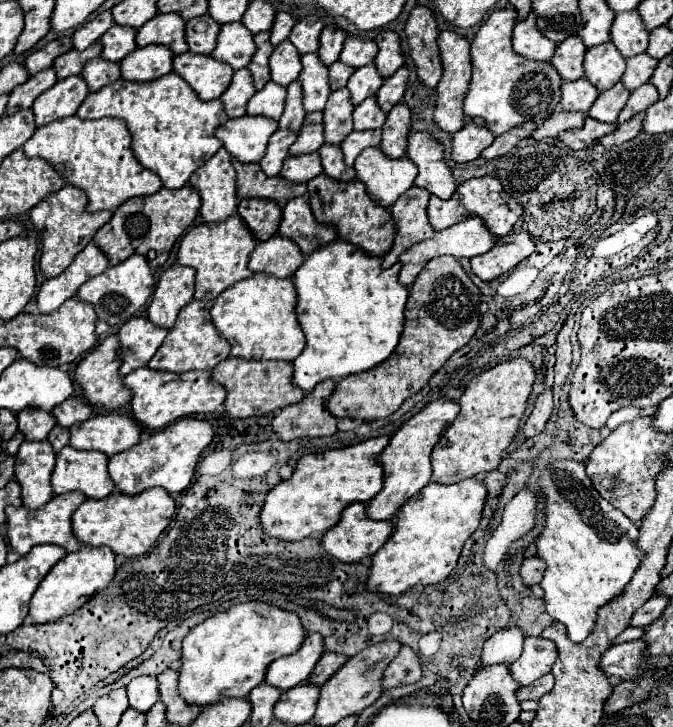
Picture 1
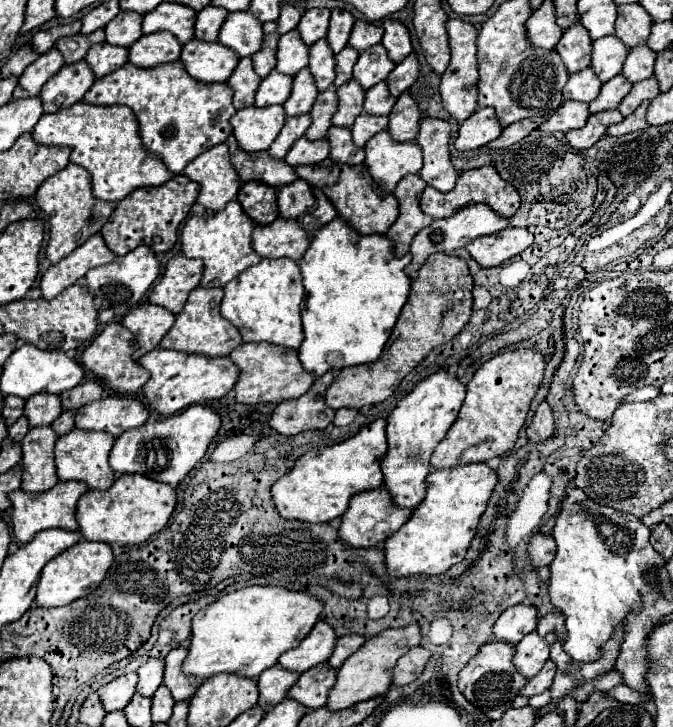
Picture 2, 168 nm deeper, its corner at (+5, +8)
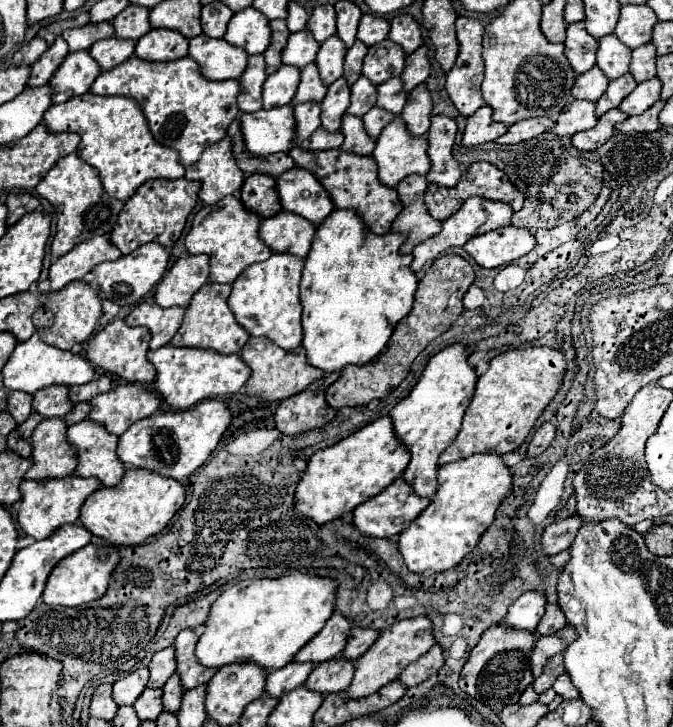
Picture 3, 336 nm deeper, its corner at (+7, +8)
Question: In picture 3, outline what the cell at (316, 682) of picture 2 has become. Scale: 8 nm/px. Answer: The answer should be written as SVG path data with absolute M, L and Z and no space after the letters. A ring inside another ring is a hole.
M336 656L328 662L322 662L318 664L308 680L304 682L304 686L312 692L318 692L322 696L328 696L328 694L336 694L336 692L342 692L350 686L350 680L352 680L352 668L354 664L348 662L346 658L342 656Z

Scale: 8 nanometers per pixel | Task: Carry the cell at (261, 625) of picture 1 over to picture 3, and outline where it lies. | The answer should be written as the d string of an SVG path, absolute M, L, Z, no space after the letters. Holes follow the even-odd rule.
M290 574L276 580L244 580L228 588L210 608L204 622L204 632L196 644L196 660L208 668L222 668L234 662L252 662L260 668L274 670L286 666L294 654L312 640L334 612L334 588L330 578L318 578L308 574Z

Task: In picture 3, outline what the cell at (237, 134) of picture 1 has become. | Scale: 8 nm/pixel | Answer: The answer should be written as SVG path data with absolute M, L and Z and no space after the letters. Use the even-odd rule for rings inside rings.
M290 106L242 112L240 116L246 150L254 156L288 152L292 148L294 124L294 108Z

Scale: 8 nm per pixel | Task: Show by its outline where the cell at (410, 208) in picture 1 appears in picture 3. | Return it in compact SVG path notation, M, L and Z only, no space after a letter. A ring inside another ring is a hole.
M420 174L406 176L398 186L398 198L402 202L402 212L392 224L392 232L406 234L406 242L400 246L402 254L410 254L412 248L426 238L438 234L442 230L440 224L434 224L434 218L428 214L424 206L424 192L426 192L426 178Z

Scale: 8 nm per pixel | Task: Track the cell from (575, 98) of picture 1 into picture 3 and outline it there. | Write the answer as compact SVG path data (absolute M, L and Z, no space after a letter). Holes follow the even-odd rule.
M594 66L592 70L580 74L572 86L572 96L576 100L596 102L608 88L608 78Z

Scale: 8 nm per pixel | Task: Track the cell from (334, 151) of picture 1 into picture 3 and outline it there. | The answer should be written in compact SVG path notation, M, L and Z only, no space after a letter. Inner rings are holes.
M344 116L342 118L342 134L344 134L344 142L340 146L342 152L350 152L350 154L358 154L358 156L372 154L374 142L370 140L370 136L366 136L366 130L362 130L360 118Z

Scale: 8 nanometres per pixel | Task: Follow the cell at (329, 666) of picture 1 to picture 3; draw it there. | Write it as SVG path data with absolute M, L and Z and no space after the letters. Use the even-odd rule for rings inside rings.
M352 628L348 640L346 640L346 648L342 650L342 656L350 662L354 662L362 652L366 652L370 648L370 644L374 644L374 640L378 638L378 630L372 628Z

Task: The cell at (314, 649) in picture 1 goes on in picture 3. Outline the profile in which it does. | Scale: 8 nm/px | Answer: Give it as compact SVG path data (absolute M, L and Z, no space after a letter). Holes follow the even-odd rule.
M334 612L326 622L326 626L294 656L294 662L320 664L336 658L346 646L344 642L348 638L348 632L350 632L350 624L346 624L346 618Z

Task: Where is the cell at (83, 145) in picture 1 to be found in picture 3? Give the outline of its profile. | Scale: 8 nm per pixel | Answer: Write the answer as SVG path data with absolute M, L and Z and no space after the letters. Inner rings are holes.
M86 92L82 96L70 98L64 104L52 104L44 114L44 126L52 134L76 132L82 138L76 148L76 154L100 172L104 190L110 192L110 196L116 200L128 200L128 196L134 194L136 188L148 180L174 180L184 176L184 166L180 164L176 152L152 140L142 110L134 100L126 96L102 98Z

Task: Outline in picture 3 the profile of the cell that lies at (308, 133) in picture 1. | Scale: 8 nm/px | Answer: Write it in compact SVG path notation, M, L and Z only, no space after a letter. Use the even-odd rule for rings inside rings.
M338 78L334 84L328 86L326 98L320 102L320 108L322 108L320 118L322 118L322 128L326 132L340 130L342 114L346 112L348 104L350 104L350 88L344 78Z

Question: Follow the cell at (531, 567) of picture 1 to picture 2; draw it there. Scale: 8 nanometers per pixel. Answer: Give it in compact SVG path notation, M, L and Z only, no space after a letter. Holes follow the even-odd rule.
M534 534L530 544L528 544L528 552L530 552L530 560L534 568L542 568L548 566L554 556L556 556L556 540L552 534Z

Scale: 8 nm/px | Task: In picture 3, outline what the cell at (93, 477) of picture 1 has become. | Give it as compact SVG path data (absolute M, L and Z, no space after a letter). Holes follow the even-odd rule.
M82 420L68 428L68 444L76 448L76 474L82 478L98 478L102 486L116 486L124 476L124 464L116 458L118 436L106 432L96 422Z

